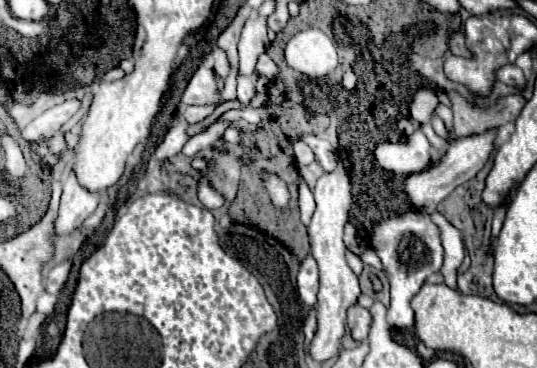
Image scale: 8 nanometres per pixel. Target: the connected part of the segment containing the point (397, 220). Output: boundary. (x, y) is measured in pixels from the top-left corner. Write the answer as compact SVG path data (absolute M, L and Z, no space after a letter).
M406 212L402 216L394 216L382 220L374 226L372 232L372 248L380 256L384 268L390 278L390 296L392 304L388 308L388 322L394 328L410 328L414 324L414 312L410 310L412 296L420 290L430 274L440 272L444 264L444 248L440 238L440 228L430 220L426 212Z

